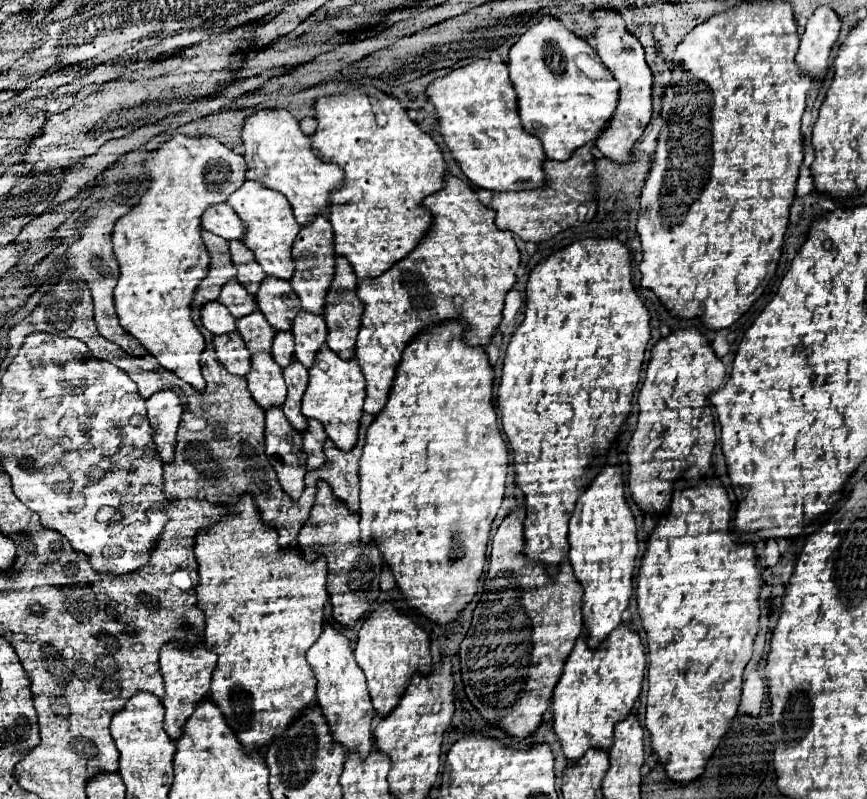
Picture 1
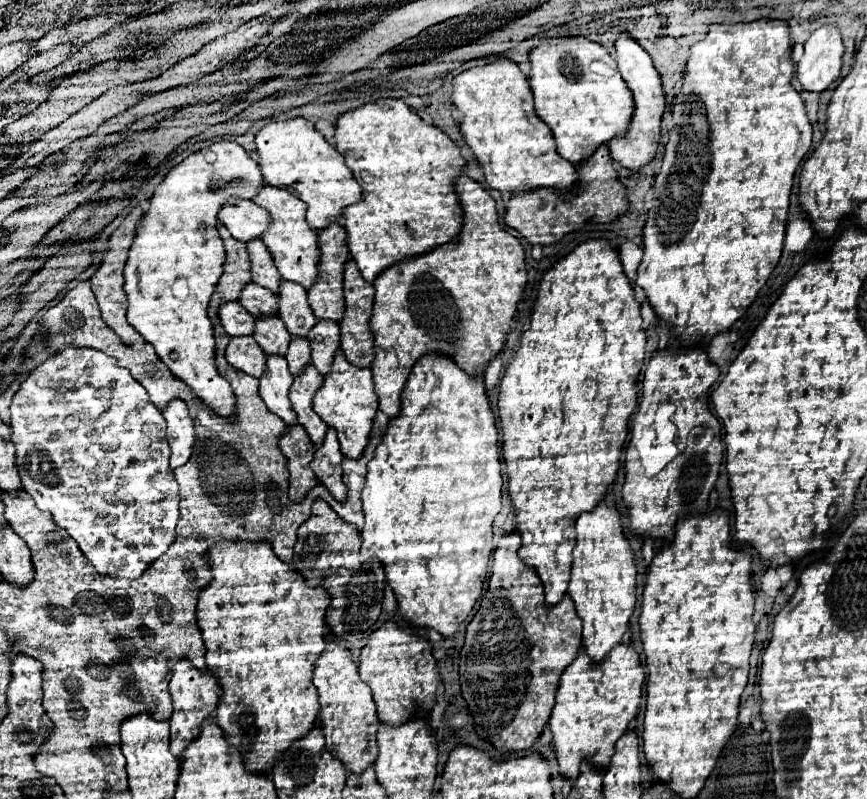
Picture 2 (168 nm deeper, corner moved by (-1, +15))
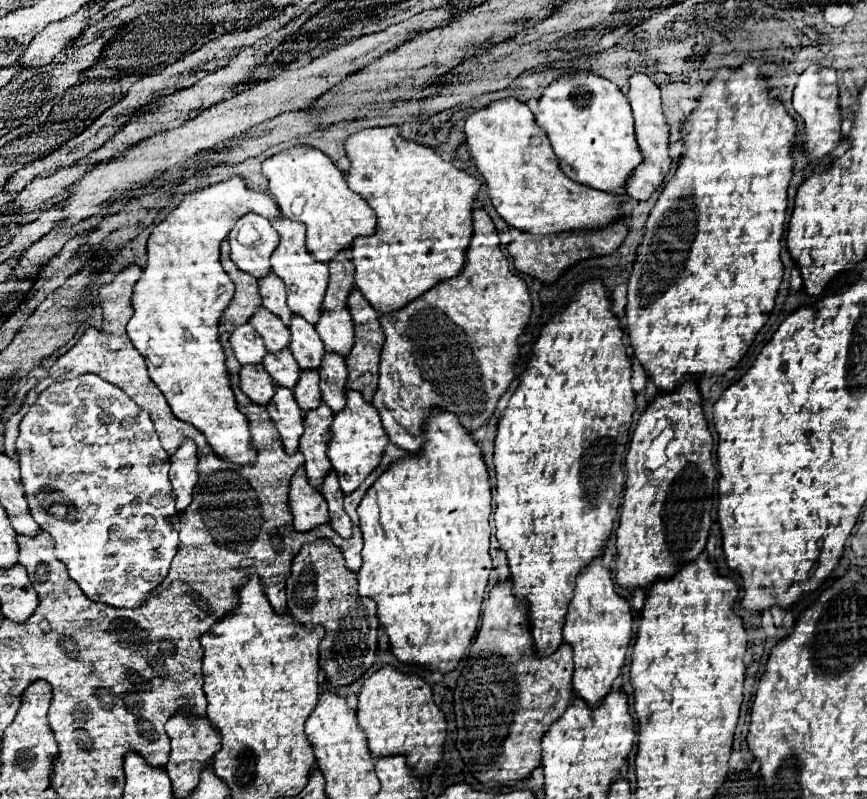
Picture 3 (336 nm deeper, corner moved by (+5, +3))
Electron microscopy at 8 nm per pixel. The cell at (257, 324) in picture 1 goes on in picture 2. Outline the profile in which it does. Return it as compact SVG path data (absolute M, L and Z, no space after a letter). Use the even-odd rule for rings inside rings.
M267 317L255 321L255 341L267 355L285 357L285 349L289 349L289 331L279 317Z

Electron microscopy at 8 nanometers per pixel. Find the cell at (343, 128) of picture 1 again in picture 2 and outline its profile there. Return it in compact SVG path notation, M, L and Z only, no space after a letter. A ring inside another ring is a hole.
M389 99L389 109L381 109L369 103L361 109L345 113L335 125L335 149L345 157L355 181L363 187L363 199L349 205L343 213L343 225L347 229L347 245L353 261L357 263L365 281L375 281L379 273L393 267L403 259L425 255L439 245L449 243L463 225L463 209L455 193L455 181L467 159L459 153L457 145L433 125L421 121L401 99Z

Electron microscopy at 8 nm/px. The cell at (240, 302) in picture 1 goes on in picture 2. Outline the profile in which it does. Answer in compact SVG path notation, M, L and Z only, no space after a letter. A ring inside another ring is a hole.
M249 283L241 291L239 303L253 315L253 317L277 317L277 295L261 285Z

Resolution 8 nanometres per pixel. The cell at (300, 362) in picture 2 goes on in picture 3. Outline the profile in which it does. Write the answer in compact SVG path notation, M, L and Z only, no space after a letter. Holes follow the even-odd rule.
M299 369L299 381L293 387L293 395L301 409L315 409L319 397L319 375L315 369Z

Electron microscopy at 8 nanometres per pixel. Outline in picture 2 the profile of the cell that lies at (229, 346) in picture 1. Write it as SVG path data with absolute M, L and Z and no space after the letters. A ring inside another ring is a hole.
M231 337L231 343L225 353L227 361L231 367L251 375L251 377L261 377L265 371L265 353L257 345L253 337Z

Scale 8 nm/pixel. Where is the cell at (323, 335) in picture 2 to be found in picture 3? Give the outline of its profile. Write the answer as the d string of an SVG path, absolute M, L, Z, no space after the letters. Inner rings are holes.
M325 353L319 367L319 387L323 401L335 411L343 409L343 389L347 385L347 367L339 353Z

